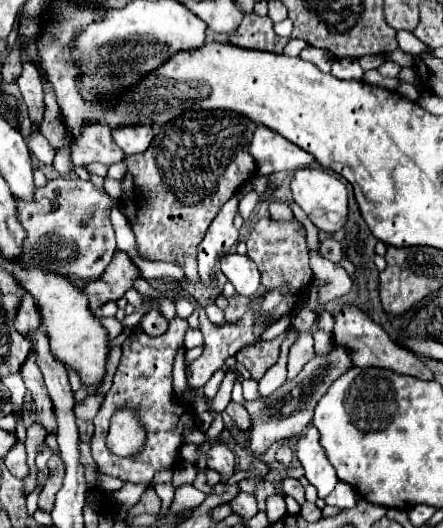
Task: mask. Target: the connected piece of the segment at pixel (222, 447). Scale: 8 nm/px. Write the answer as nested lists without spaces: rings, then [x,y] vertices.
[[[214,442],[208,450],[208,468],[222,474],[222,480],[228,480],[234,474],[234,454],[224,442]]]

